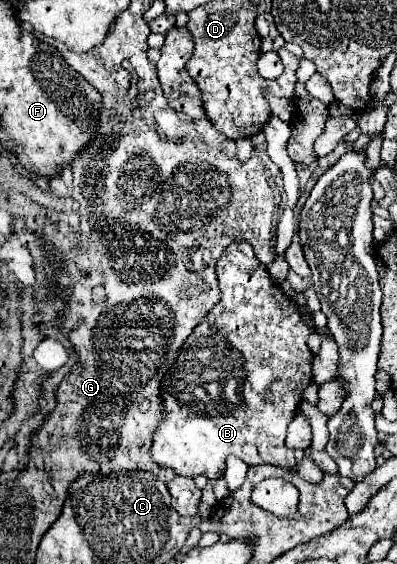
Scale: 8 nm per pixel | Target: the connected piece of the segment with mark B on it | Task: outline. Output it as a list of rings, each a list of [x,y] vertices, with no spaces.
[[[233,241],[229,249],[221,253],[217,261],[217,279],[221,301],[207,313],[201,325],[193,329],[173,367],[161,379],[159,395],[163,417],[153,433],[149,453],[157,465],[169,467],[185,477],[197,477],[201,473],[209,479],[217,477],[225,469],[227,455],[237,455],[247,465],[271,463],[291,469],[295,467],[295,455],[285,447],[285,431],[297,413],[305,387],[311,383],[313,355],[307,347],[311,327],[303,323],[299,305],[271,279],[247,241]]]

